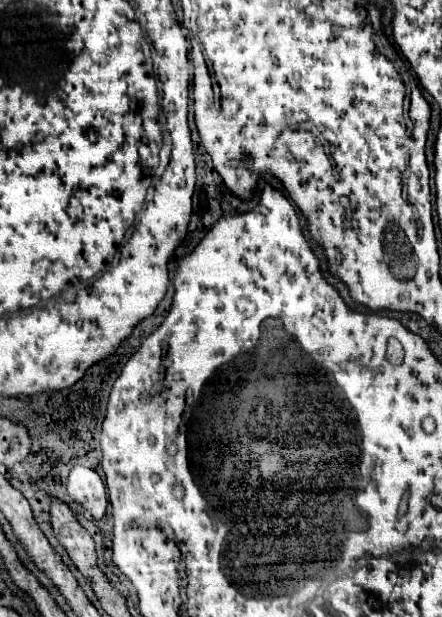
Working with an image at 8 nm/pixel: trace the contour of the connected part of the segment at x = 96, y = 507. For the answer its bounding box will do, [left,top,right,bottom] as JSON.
[66,466,108,520]

